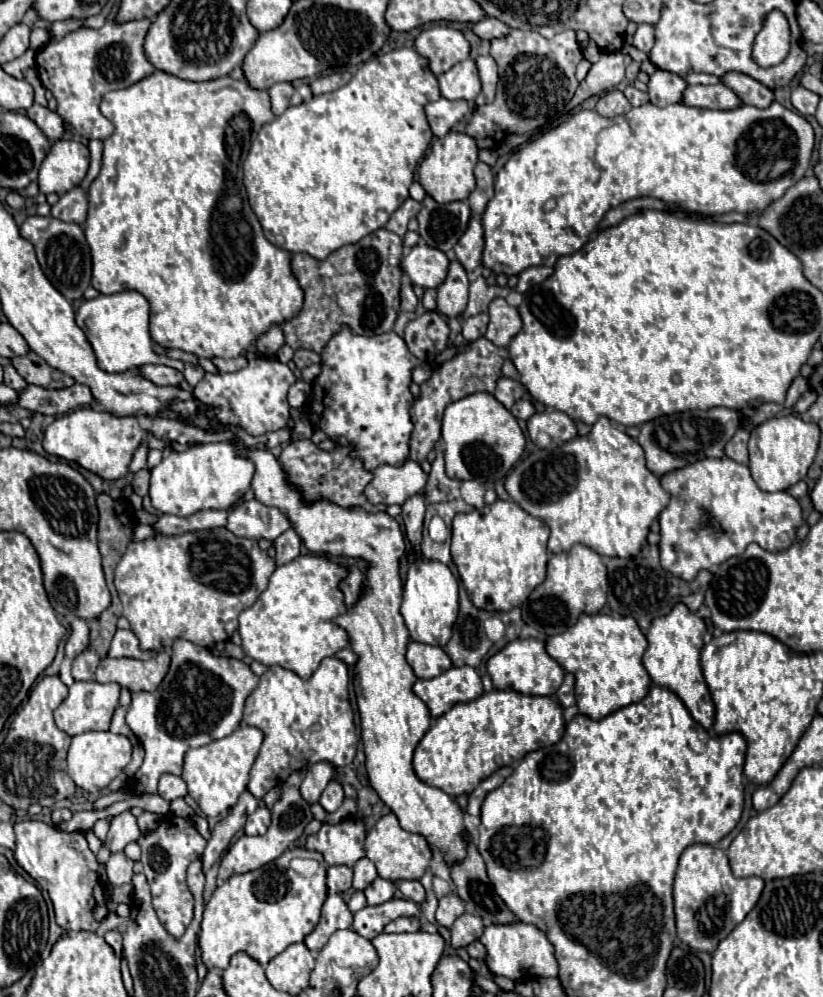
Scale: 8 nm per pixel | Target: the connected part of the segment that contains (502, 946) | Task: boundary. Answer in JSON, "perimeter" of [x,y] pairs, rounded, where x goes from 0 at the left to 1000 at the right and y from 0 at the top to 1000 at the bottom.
{"perimeter":[[[618,927],[618,929],[592,929],[587,939],[582,941],[592,951],[592,971],[599,977],[621,981],[621,983],[640,983],[640,981],[677,981],[679,967],[674,961],[674,953],[665,939],[648,927]]]}

